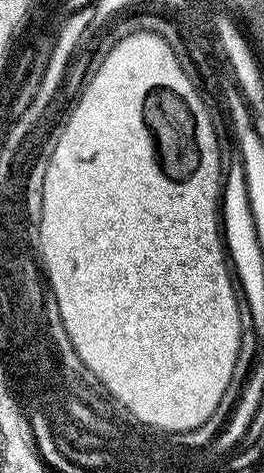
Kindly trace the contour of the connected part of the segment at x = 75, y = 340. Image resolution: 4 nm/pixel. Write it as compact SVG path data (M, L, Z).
M139 32L128 34L104 59L100 67L85 81L84 89L75 99L67 115L64 131L56 134L57 146L53 148L50 164L44 167L45 187L42 188L41 252L40 261L46 271L46 282L51 297L61 314L62 324L69 334L78 356L101 381L112 386L115 394L136 410L146 424L171 425L179 432L198 428L222 400L226 384L237 373L236 361L240 347L240 321L238 300L234 300L233 271L222 237L222 154L216 139L216 126L200 99L197 83L182 72L178 56L162 40L162 36Z

